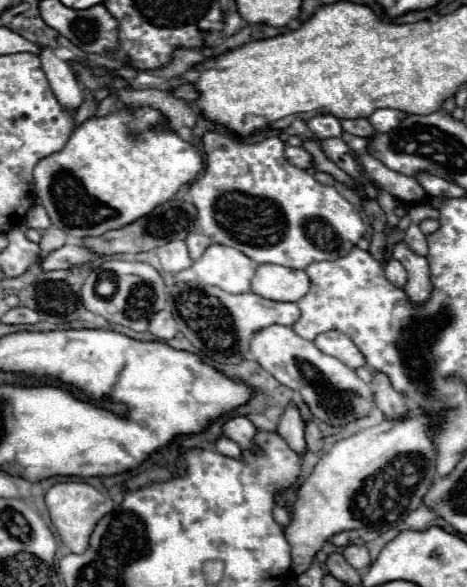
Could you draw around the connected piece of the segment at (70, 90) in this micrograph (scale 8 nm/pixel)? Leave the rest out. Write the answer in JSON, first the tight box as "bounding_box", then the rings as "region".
{"bounding_box":[40,46,82,110],"region":[[[40,46],[40,60],[58,102],[68,110],[78,108],[82,104],[82,88],[68,62],[60,60],[50,46]]]}

